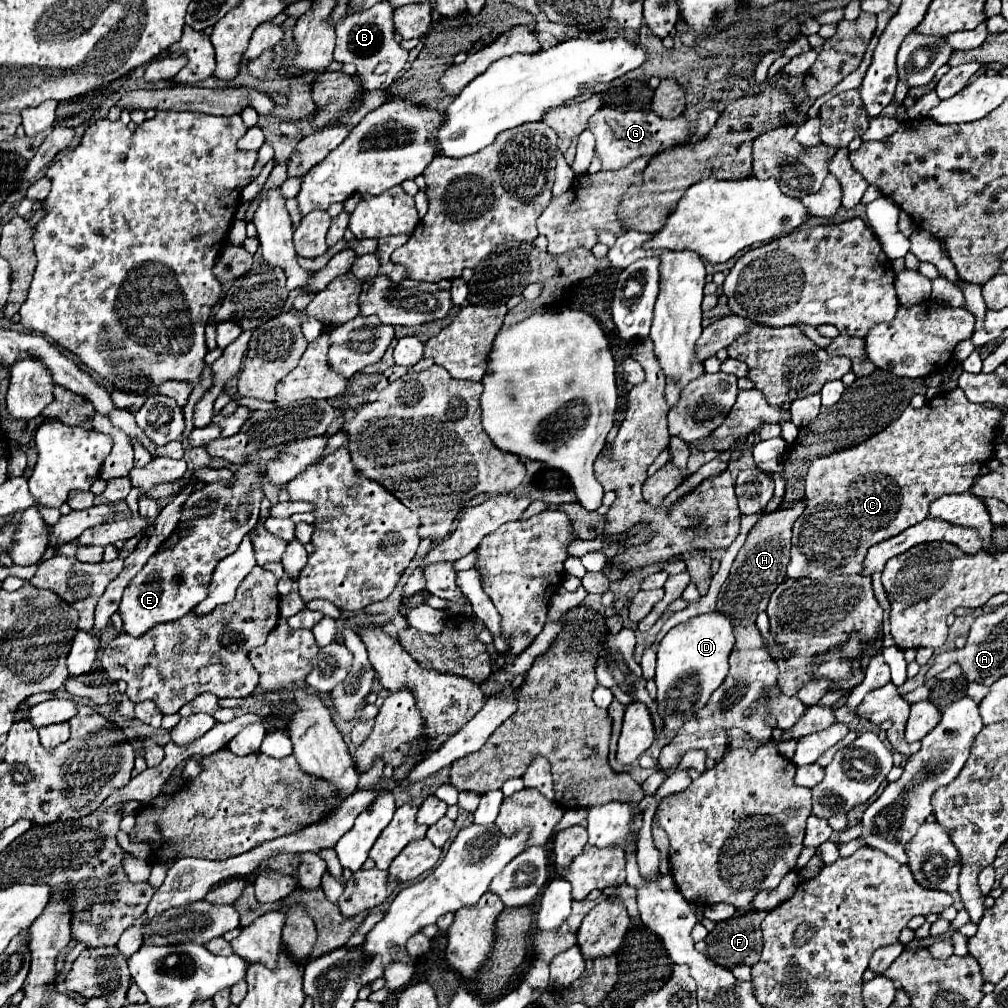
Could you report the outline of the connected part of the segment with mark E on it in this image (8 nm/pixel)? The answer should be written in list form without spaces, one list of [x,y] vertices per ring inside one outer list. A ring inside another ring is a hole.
[[[278,447],[260,449],[246,461],[246,465],[240,467],[240,471],[234,473],[230,483],[208,483],[190,495],[182,507],[180,519],[180,525],[186,525],[186,529],[176,531],[180,539],[170,549],[154,553],[124,591],[118,613],[128,635],[142,637],[142,633],[150,631],[154,625],[176,621],[190,613],[206,597],[214,567],[224,557],[232,555],[238,549],[242,537],[248,535],[258,523],[260,503],[264,499],[262,477],[266,463],[274,461],[278,453]],[[178,575],[180,581],[174,581]]]

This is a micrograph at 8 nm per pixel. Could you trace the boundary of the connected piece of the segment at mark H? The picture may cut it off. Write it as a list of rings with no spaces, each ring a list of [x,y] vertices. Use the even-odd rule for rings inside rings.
[[[804,501],[788,509],[776,509],[772,513],[764,513],[748,533],[744,547],[734,559],[730,577],[726,579],[718,595],[718,611],[724,613],[734,625],[754,623],[758,613],[766,611],[768,599],[774,593],[774,589],[786,579],[786,565],[790,561],[792,525],[802,515],[802,511],[804,511]]]

